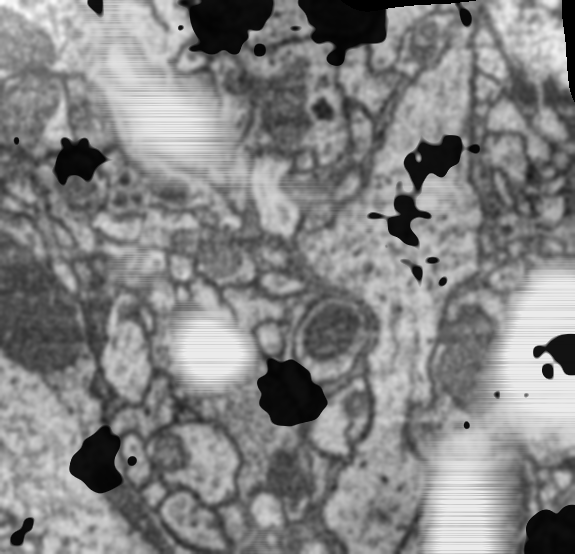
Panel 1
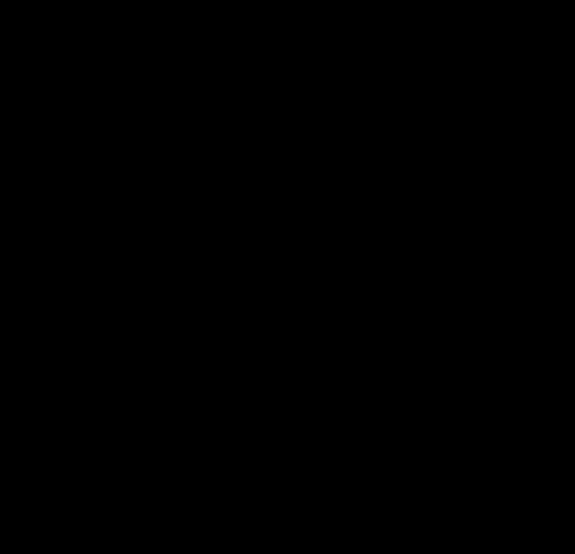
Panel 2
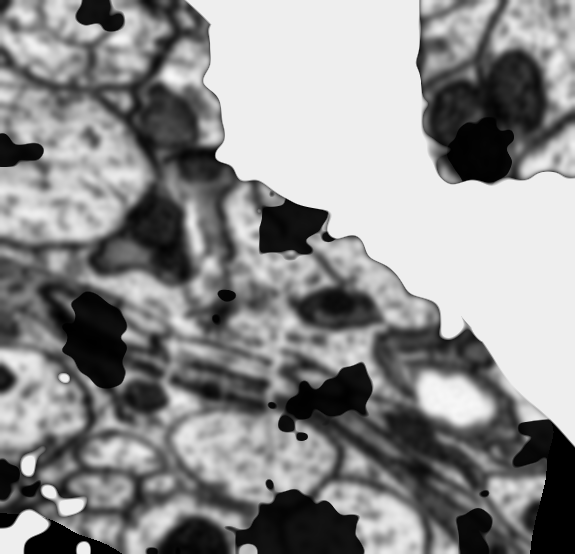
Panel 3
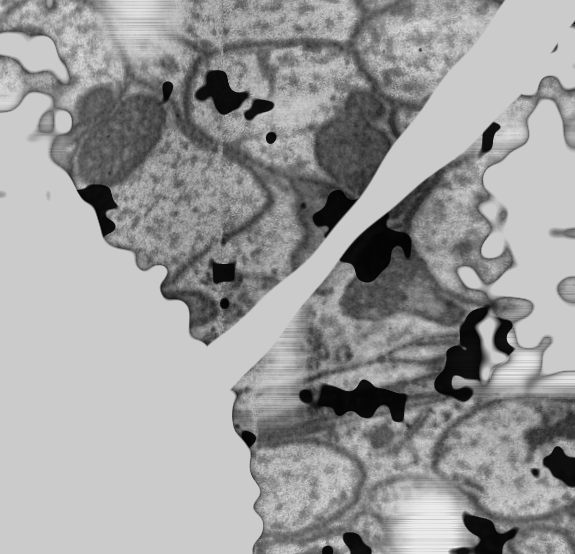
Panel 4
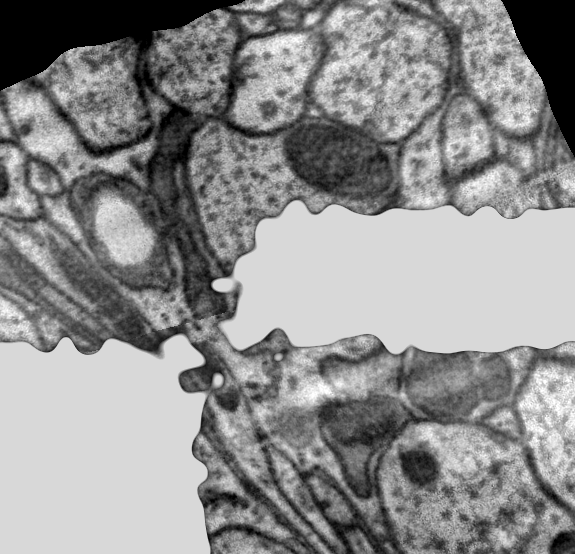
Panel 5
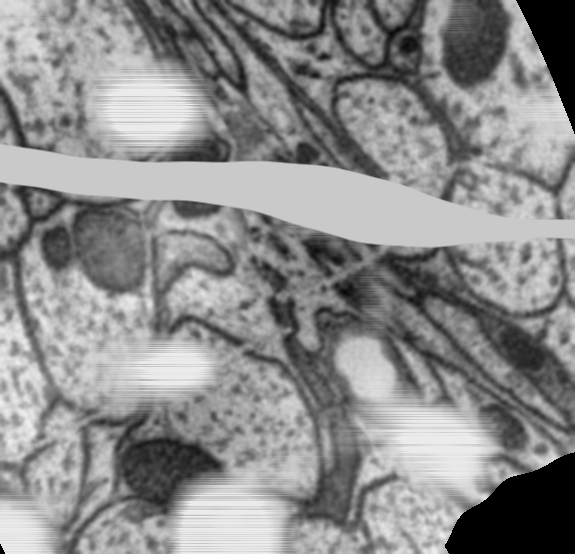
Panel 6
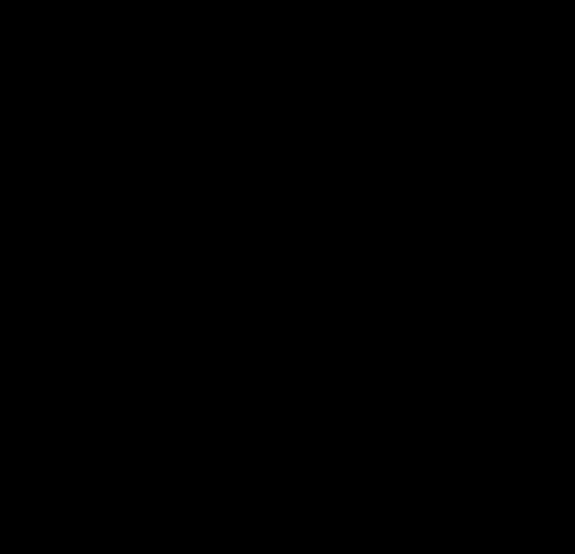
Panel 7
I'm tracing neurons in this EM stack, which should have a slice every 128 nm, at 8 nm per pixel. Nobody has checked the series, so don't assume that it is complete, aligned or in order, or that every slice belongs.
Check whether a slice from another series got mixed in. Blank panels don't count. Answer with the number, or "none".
1

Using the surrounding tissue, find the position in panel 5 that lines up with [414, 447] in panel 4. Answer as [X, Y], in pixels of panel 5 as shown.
[216, 504]

